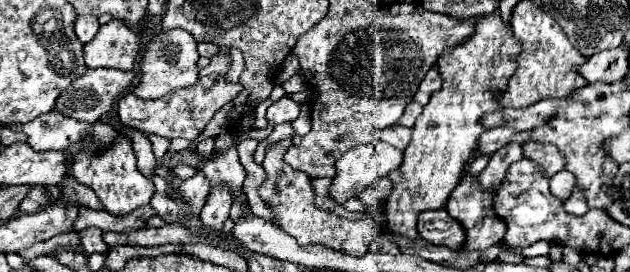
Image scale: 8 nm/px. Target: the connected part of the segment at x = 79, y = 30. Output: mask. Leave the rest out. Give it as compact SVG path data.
M78 17L74 23L74 31L80 43L90 43L90 39L94 39L98 29L100 29L100 23L96 17Z

